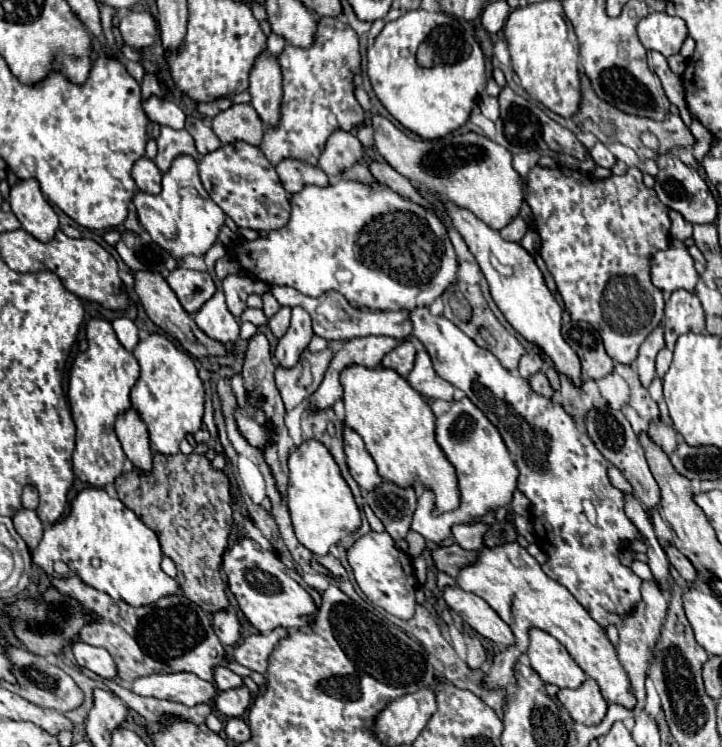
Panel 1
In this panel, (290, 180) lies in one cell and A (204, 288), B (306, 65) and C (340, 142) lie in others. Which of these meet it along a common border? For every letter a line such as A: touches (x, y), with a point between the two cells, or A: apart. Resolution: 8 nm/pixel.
A: apart
B: touches (298, 160)
C: touches (324, 172)

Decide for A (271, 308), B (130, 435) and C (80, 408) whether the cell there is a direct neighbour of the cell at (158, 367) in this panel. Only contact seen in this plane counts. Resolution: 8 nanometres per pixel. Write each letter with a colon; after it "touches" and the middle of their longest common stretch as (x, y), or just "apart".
A: apart
B: touches (145, 427)
C: touches (137, 378)

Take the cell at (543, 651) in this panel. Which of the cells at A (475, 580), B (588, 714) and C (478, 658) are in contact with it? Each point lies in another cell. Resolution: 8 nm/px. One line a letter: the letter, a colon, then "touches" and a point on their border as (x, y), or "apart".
A: touches (559, 643)
B: touches (574, 688)
C: apart

